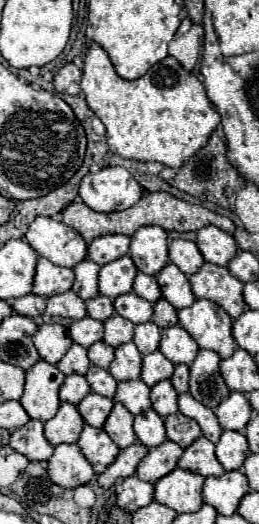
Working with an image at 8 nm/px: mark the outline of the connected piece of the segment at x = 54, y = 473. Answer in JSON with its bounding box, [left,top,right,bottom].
[49,445,93,489]

